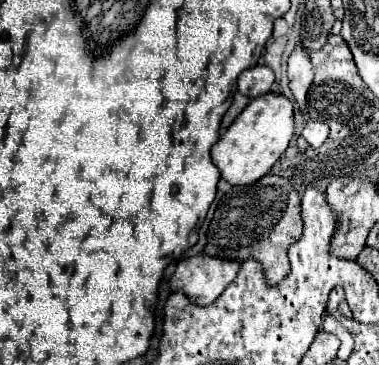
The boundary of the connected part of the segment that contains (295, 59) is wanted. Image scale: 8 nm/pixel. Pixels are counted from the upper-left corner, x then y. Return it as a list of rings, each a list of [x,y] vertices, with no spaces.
[[[298,43],[292,51],[292,55],[288,57],[288,81],[290,81],[290,89],[294,95],[294,101],[298,103],[298,107],[304,111],[306,109],[306,93],[308,87],[312,83],[314,77],[314,69],[310,63],[308,53],[304,53],[306,49]]]

